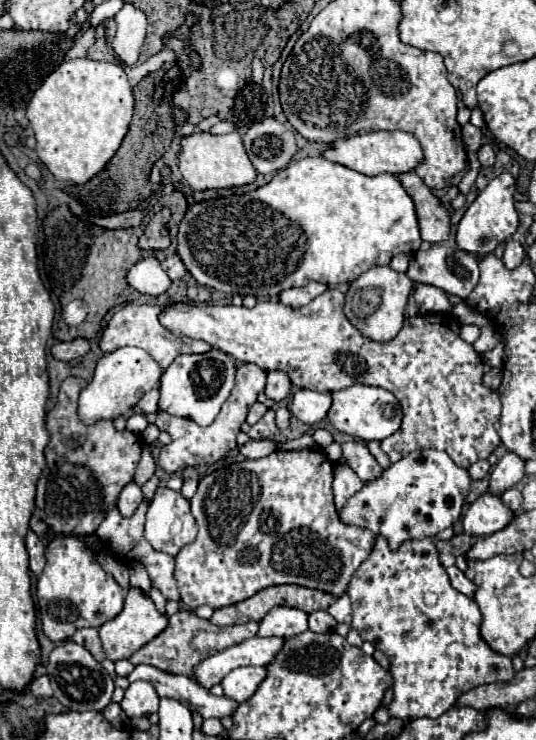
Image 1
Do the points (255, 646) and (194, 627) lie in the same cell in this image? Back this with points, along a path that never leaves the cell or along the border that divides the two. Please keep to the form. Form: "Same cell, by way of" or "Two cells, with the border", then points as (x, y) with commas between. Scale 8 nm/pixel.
Two cells, with the border (190, 677), (193, 664), (197, 664), (202, 659), (215, 655), (228, 647), (239, 645), (242, 641), (255, 637), (258, 634)

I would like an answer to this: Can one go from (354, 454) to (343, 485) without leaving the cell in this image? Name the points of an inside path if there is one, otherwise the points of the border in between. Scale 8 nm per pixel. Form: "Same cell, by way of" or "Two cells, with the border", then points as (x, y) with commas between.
Two cells, with the border (342, 461), (344, 461), (345, 464), (348, 464), (354, 470), (354, 473), (356, 473), (356, 475), (358, 475), (358, 477), (363, 482)

